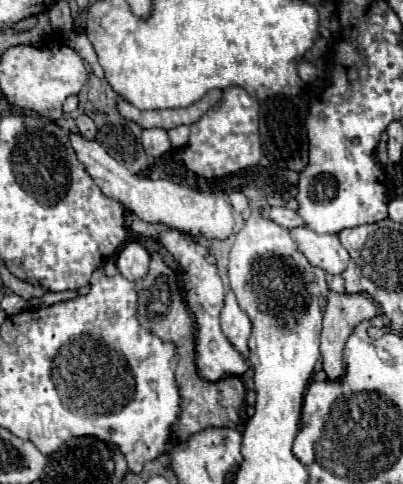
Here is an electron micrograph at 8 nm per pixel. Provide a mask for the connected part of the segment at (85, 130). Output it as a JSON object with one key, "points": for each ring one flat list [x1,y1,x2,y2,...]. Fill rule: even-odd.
{"points":[[78,115,78,131,88,141,92,141,96,137,96,125,88,115]]}

